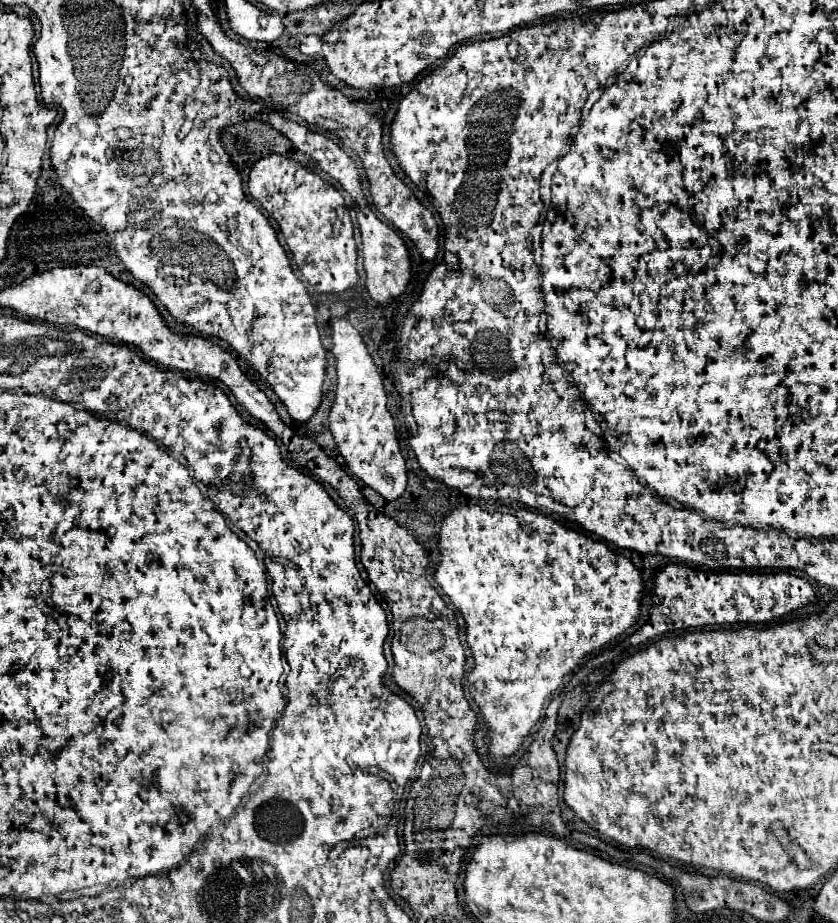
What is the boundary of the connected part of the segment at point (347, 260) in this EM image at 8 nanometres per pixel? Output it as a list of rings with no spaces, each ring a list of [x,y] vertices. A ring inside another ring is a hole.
[[[268,155],[250,169],[250,195],[276,219],[298,269],[316,291],[344,293],[356,285],[359,272],[365,272],[358,225],[364,213],[337,181],[332,179],[332,185],[328,185],[300,163],[284,155]]]

